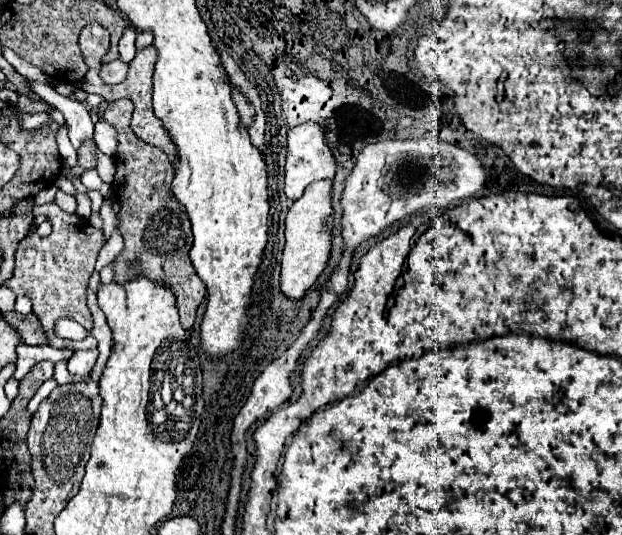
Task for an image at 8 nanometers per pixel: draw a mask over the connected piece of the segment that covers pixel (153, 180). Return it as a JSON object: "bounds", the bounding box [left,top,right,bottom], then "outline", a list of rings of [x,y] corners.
{"bounds":[103,98,207,330],"outline":[[[129,98],[109,102],[103,112],[103,120],[107,120],[117,130],[117,174],[113,180],[113,194],[117,194],[117,200],[121,204],[119,232],[127,242],[123,252],[117,256],[115,264],[121,262],[121,274],[131,276],[131,272],[127,272],[127,262],[131,258],[139,258],[139,266],[143,266],[143,272],[147,272],[151,280],[163,278],[161,284],[169,286],[177,298],[181,326],[185,330],[191,330],[197,316],[197,308],[207,294],[205,284],[197,276],[189,258],[189,250],[193,244],[191,222],[185,206],[181,206],[177,198],[173,198],[173,162],[163,150],[143,142],[131,130],[131,114],[133,102],[129,102]]]}

